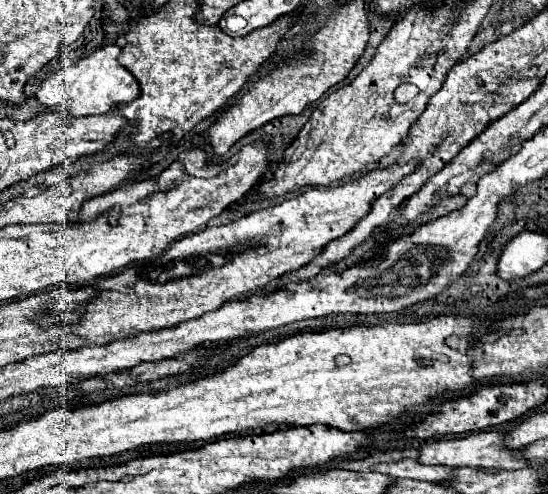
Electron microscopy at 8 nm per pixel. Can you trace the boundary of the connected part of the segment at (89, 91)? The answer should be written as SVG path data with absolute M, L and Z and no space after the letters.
M107 45L99 51L95 51L93 55L81 59L77 65L59 69L53 77L49 77L41 83L41 87L35 93L37 99L51 109L65 105L67 111L75 117L101 115L101 113L109 113L117 105L131 103L133 99L137 99L141 95L141 89L139 89L139 81L133 77L133 73L127 71L117 61L119 53L121 53L119 45Z

